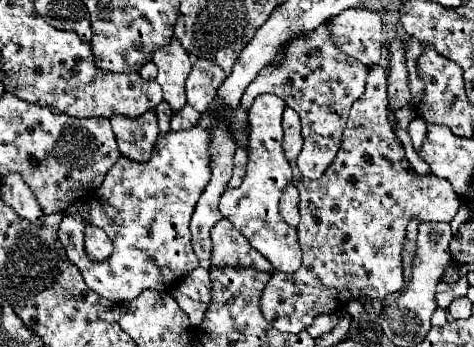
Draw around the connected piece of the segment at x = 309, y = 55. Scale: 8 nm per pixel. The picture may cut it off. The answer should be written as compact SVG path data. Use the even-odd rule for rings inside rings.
M323 23L323 27L317 27L315 31L291 41L279 65L267 65L263 71L259 71L255 81L245 89L241 97L241 109L249 111L253 99L263 93L273 93L281 97L291 109L295 109L301 119L303 135L303 149L297 157L297 167L303 177L321 179L339 151L349 109L353 101L363 95L367 73L367 65L351 59L347 53L333 45L327 23Z

